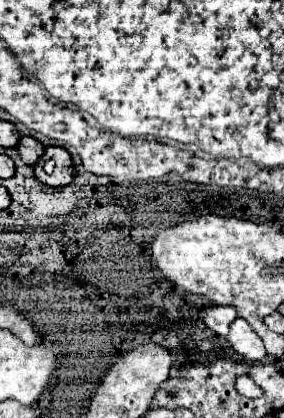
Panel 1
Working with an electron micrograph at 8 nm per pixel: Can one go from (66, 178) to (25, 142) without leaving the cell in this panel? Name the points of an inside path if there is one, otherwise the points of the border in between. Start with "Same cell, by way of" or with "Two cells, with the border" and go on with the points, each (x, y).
Two cells, with the border (35, 164), (43, 156), (43, 151), (45, 147)

